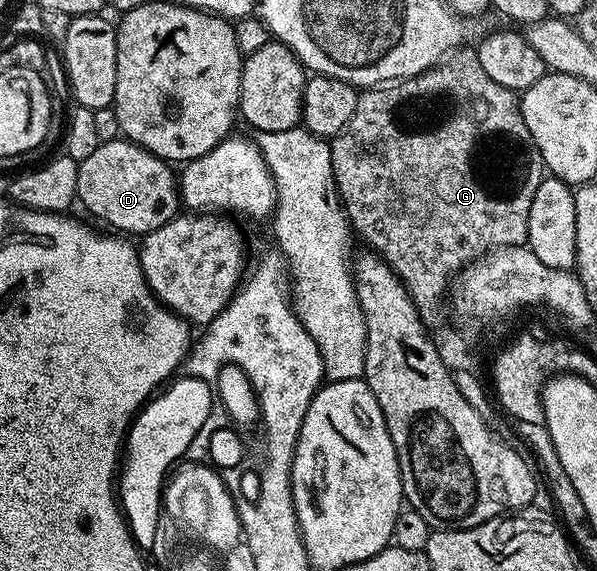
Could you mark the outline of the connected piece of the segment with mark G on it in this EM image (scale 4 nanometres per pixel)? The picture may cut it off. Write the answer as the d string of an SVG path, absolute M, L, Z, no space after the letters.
M460 49L450 57L432 66L415 78L405 78L394 84L384 84L378 88L367 88L359 94L357 108L349 120L349 124L340 134L336 134L331 142L331 159L333 174L340 198L350 215L349 221L354 233L359 234L384 258L386 265L407 289L408 294L440 294L452 285L451 277L466 262L474 260L478 254L486 250L498 251L500 248L519 248L526 243L529 228L529 208L533 205L533 192L537 192L541 174L535 171L541 159L536 151L535 142L529 136L529 128L525 128L523 116L519 113L516 91L497 84L497 80L489 80L489 72L481 68L481 60L474 49Z

